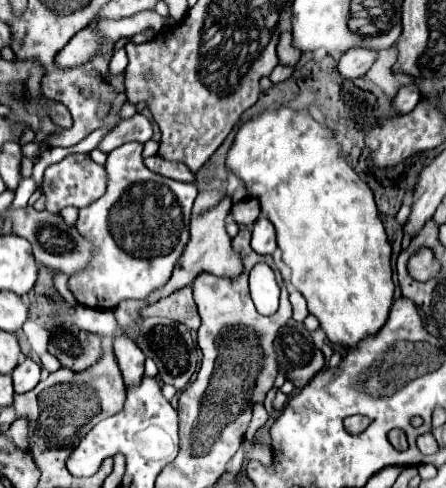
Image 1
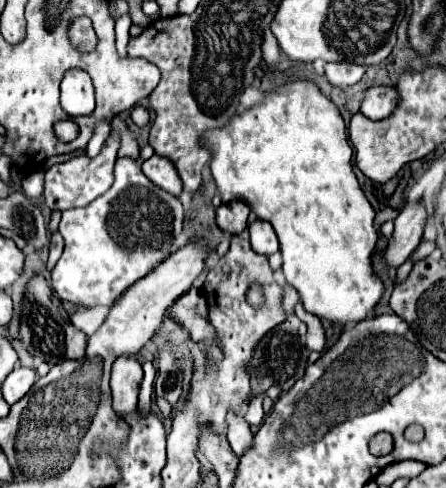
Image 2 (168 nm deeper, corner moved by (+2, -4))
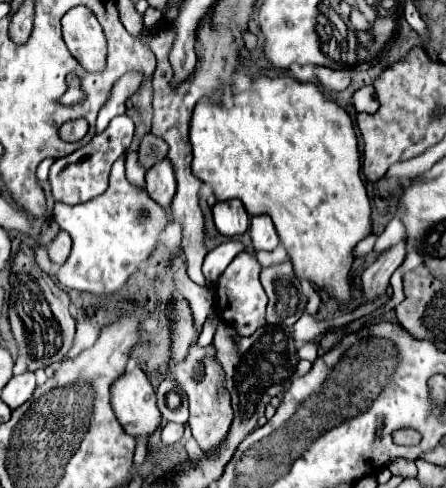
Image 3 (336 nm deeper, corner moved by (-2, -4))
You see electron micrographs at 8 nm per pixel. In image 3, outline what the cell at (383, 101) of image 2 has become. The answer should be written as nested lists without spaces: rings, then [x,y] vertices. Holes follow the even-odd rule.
[[[373,85],[357,89],[355,95],[353,95],[353,105],[355,105],[357,111],[363,111],[363,113],[375,113],[375,111],[379,109],[379,101],[377,101],[377,95],[375,95]]]

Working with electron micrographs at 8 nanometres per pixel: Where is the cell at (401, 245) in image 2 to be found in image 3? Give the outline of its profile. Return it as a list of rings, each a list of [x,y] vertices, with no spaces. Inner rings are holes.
[[[401,241],[395,247],[391,247],[385,253],[381,253],[379,259],[365,269],[361,279],[363,279],[363,293],[365,293],[367,301],[373,301],[375,297],[385,293],[393,271],[403,263],[405,255],[407,255],[405,241]]]

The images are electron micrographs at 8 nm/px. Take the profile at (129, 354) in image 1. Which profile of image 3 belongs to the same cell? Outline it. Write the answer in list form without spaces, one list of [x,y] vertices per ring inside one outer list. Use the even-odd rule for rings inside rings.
[[[135,367],[131,371],[125,371],[111,385],[111,407],[113,407],[119,423],[123,425],[123,429],[129,435],[133,435],[133,437],[137,437],[137,435],[151,435],[157,429],[159,421],[161,421],[161,413],[159,413],[159,409],[155,405],[155,389],[149,383],[147,375],[139,367]]]

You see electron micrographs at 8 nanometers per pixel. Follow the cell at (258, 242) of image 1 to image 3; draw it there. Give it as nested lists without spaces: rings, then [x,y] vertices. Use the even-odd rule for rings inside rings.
[[[257,215],[251,217],[251,225],[249,225],[249,233],[253,239],[253,247],[259,251],[273,251],[279,245],[279,237],[275,233],[273,221],[267,215]]]

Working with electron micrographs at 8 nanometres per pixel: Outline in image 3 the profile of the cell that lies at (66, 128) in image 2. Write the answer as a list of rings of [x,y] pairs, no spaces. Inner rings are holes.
[[[75,119],[75,121],[67,121],[65,125],[61,125],[59,129],[59,137],[63,141],[69,141],[69,143],[75,143],[79,139],[83,139],[83,135],[87,133],[89,125],[85,119]]]

